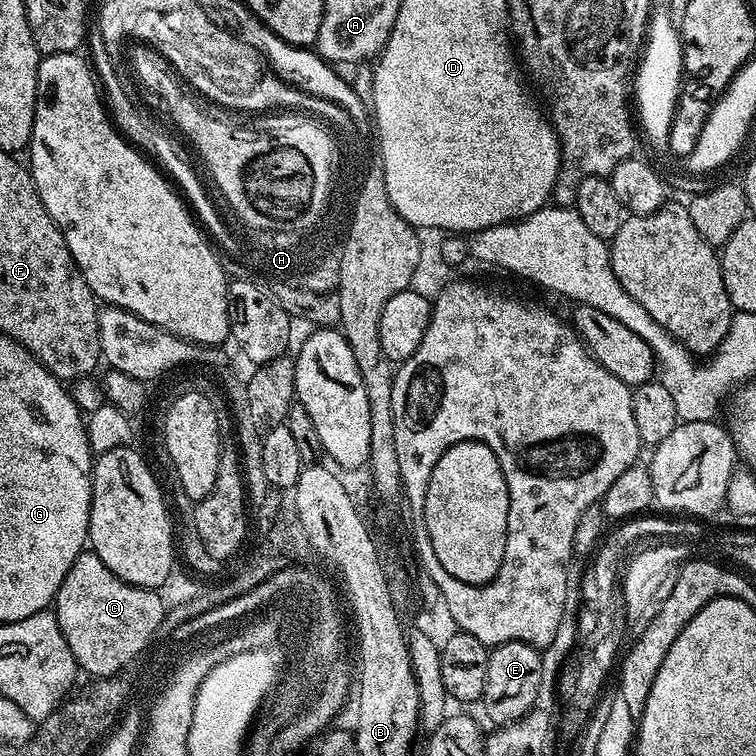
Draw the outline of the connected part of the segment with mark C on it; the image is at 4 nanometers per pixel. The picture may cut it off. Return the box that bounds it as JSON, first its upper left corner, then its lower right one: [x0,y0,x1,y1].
[54,550,164,678]

